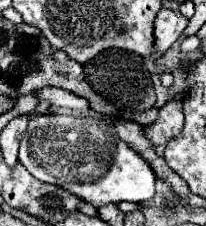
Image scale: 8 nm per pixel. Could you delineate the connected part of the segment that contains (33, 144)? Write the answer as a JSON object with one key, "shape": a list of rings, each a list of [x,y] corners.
{"shape":[[[32,115],[28,123],[28,131],[24,133],[20,141],[20,153],[18,159],[24,163],[24,167],[40,181],[54,183],[70,191],[72,195],[82,197],[94,207],[106,205],[106,203],[120,203],[120,201],[132,201],[132,203],[144,203],[150,201],[156,193],[156,173],[150,167],[150,163],[140,157],[140,153],[124,143],[112,125],[100,127],[100,117],[82,117],[82,115]]]}

